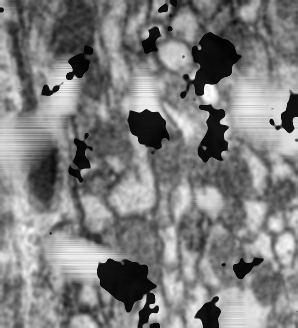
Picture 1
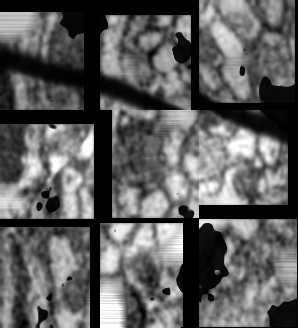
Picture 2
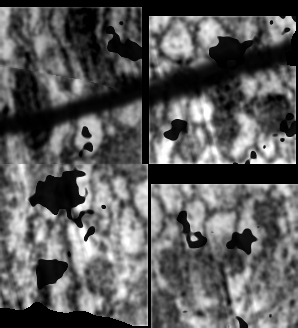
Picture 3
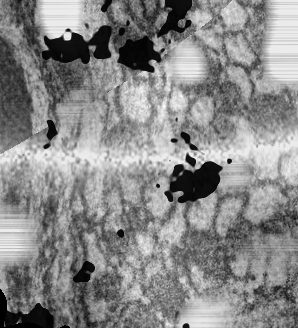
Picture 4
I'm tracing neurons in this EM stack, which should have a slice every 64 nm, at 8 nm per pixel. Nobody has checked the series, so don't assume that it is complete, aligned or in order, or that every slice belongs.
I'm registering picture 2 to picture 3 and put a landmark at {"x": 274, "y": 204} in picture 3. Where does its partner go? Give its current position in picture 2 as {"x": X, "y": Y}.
{"x": 253, "y": 168}

